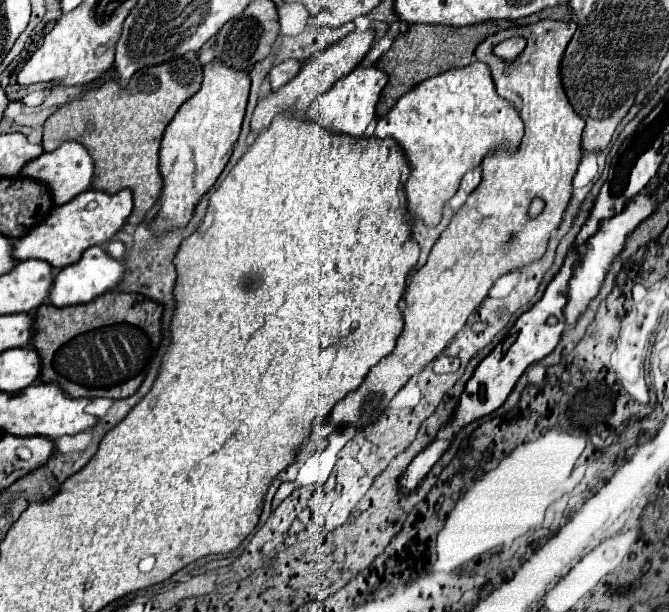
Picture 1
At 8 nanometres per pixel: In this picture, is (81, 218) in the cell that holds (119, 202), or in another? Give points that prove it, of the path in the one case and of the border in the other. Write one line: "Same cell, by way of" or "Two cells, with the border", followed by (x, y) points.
Same cell, by way of (100, 211)

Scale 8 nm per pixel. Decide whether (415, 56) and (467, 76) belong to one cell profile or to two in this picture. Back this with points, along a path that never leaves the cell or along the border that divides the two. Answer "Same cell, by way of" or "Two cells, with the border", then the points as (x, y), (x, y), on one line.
Two cells, with the border (415, 86), (423, 82), (423, 80), (431, 78), (431, 76), (438, 76), (447, 70), (467, 66), (475, 58)

